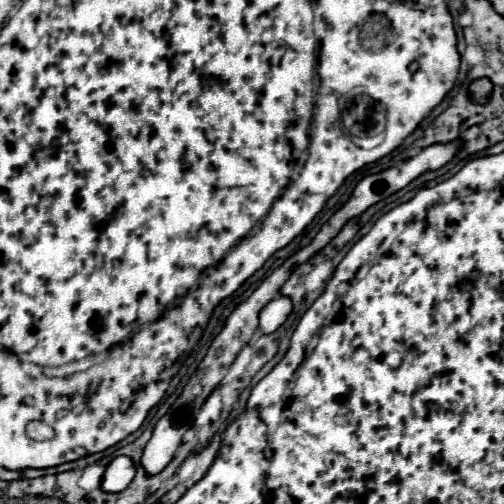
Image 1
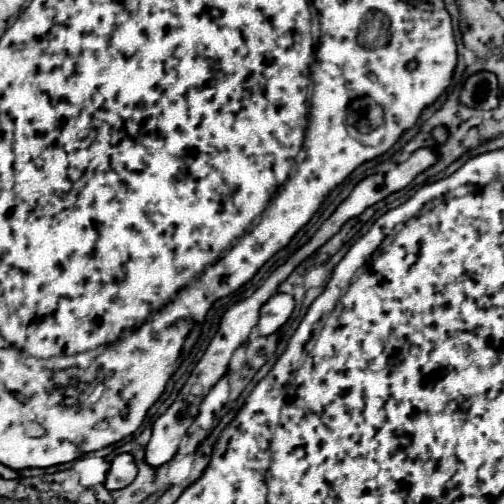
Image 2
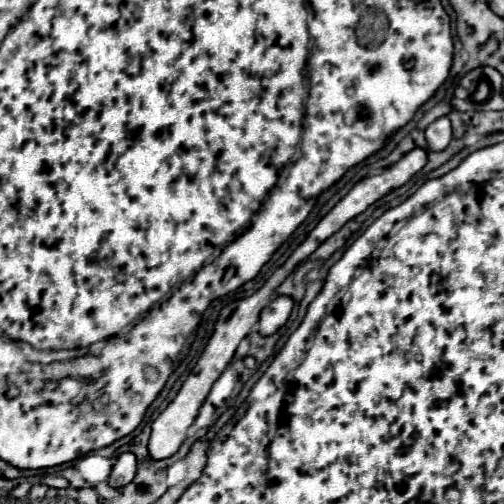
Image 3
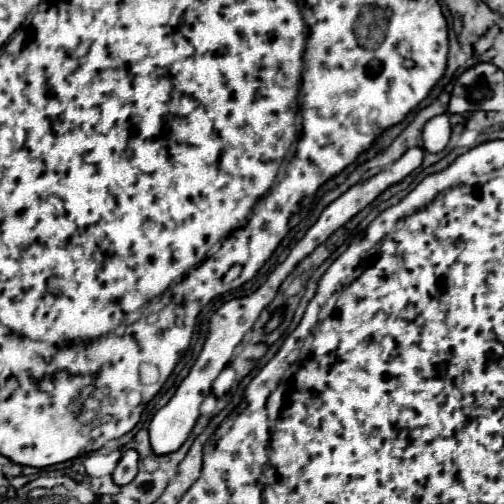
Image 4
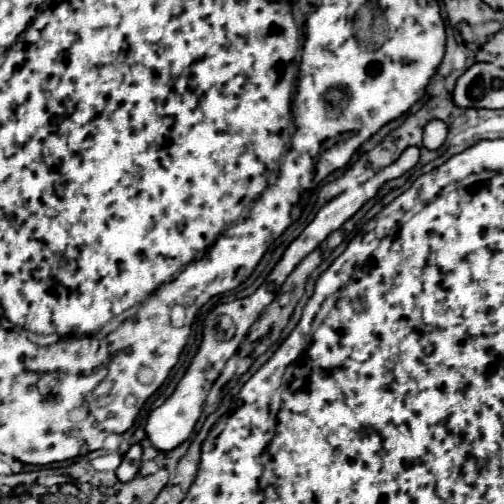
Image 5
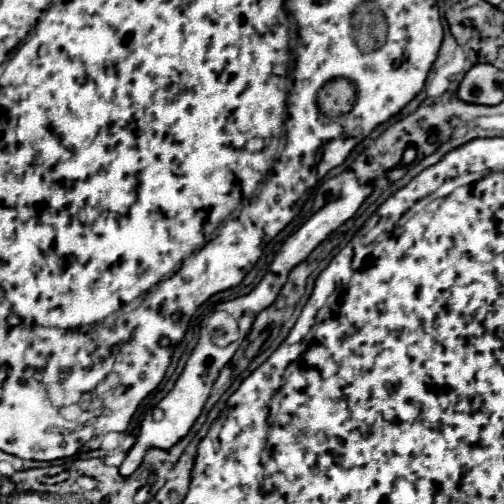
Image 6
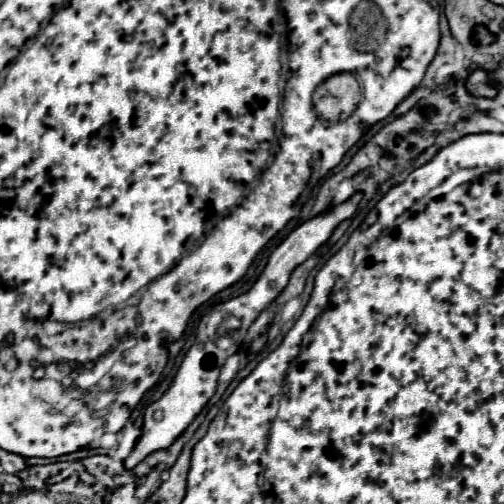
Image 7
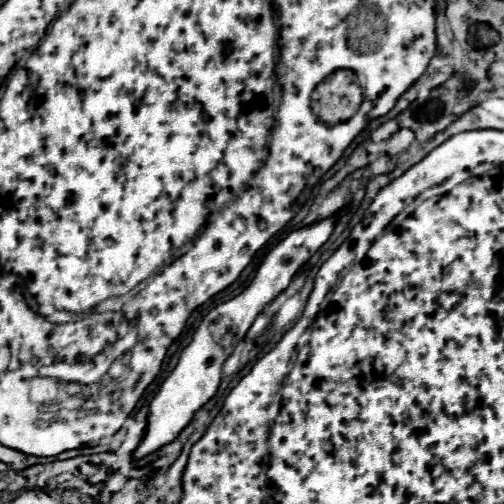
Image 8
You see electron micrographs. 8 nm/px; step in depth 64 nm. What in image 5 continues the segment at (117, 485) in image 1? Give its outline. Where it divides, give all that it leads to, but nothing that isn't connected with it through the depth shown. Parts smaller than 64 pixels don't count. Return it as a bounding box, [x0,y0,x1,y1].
[116,444,142,482]

